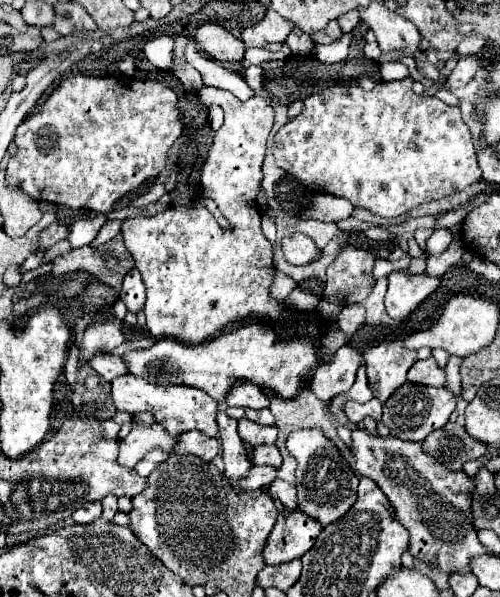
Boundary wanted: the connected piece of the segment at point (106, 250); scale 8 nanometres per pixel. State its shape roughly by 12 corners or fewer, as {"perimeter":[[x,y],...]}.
{"perimeter":[[121,236],[57,256],[51,276],[87,270],[119,290],[135,262]]}

